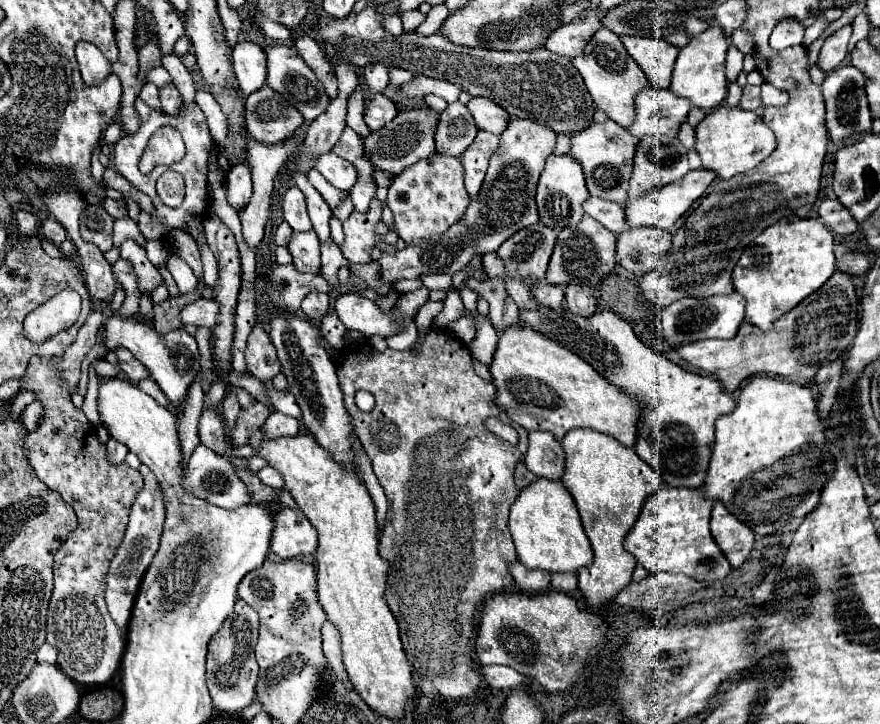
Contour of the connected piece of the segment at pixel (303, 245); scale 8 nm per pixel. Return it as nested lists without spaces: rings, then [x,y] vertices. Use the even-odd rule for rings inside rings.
[[[313,230],[309,232],[293,232],[291,240],[287,244],[293,264],[301,272],[319,272],[321,260],[319,260],[319,238]]]

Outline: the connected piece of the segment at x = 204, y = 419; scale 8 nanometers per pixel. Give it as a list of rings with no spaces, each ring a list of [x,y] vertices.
[[[215,408],[203,410],[199,418],[199,438],[201,444],[211,448],[217,454],[231,454],[231,442],[225,434],[225,428],[221,426],[221,416]]]

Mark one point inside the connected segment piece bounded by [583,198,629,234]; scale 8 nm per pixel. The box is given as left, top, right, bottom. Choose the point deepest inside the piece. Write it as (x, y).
(610, 214)

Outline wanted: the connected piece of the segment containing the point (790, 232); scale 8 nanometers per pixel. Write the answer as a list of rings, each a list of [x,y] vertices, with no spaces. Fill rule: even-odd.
[[[806,218],[802,224],[775,224],[763,230],[741,254],[733,268],[733,286],[745,300],[745,322],[771,330],[773,322],[793,310],[803,298],[821,288],[835,272],[833,234],[819,218]]]

